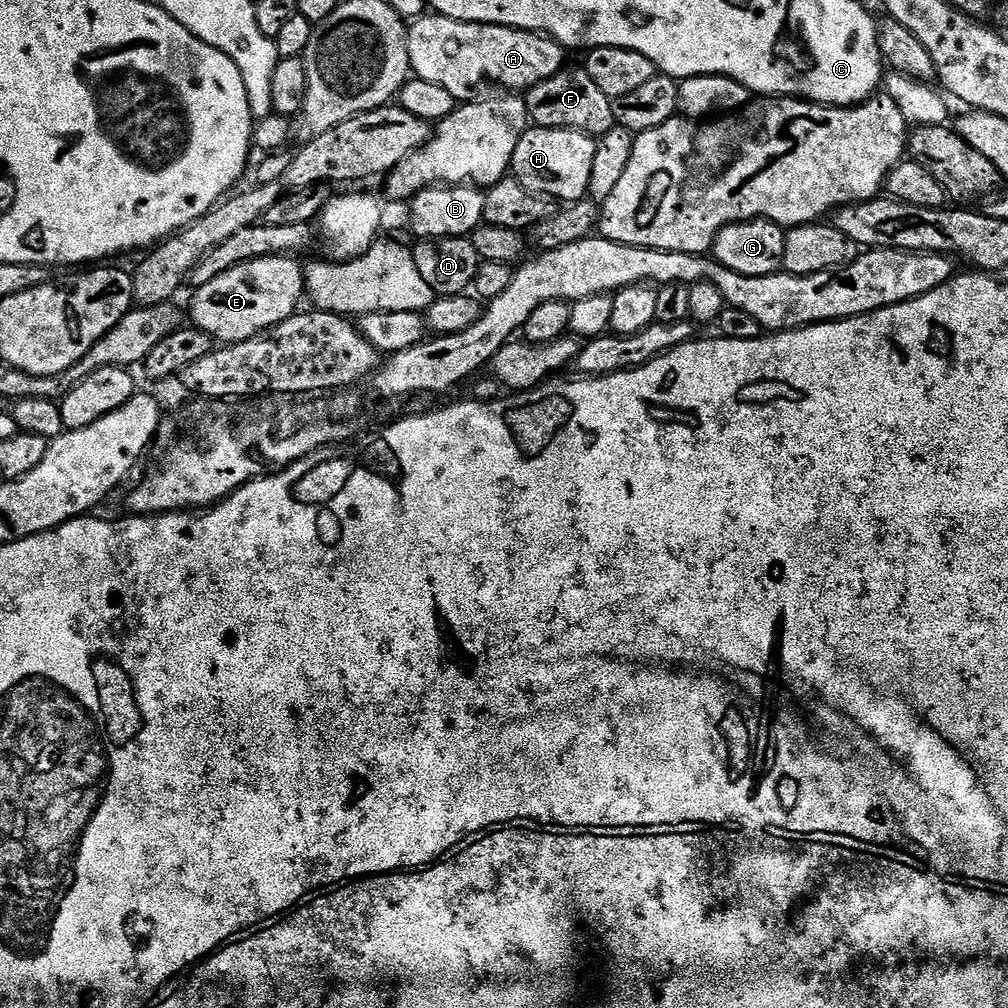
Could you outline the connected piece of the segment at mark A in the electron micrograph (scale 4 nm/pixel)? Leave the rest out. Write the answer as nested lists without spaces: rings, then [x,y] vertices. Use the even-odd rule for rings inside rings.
[[[425,14],[409,23],[408,49],[412,71],[434,86],[443,86],[457,102],[473,95],[476,84],[488,79],[512,94],[527,93],[538,82],[546,82],[566,66],[566,49],[551,36],[507,28],[501,24],[467,24],[449,16]]]

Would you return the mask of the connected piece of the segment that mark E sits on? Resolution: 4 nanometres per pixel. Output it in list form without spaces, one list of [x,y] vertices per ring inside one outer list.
[[[267,256],[218,274],[214,282],[206,282],[191,293],[191,323],[221,345],[249,340],[281,324],[297,311],[296,299],[306,292],[304,272],[294,261],[292,256]]]

